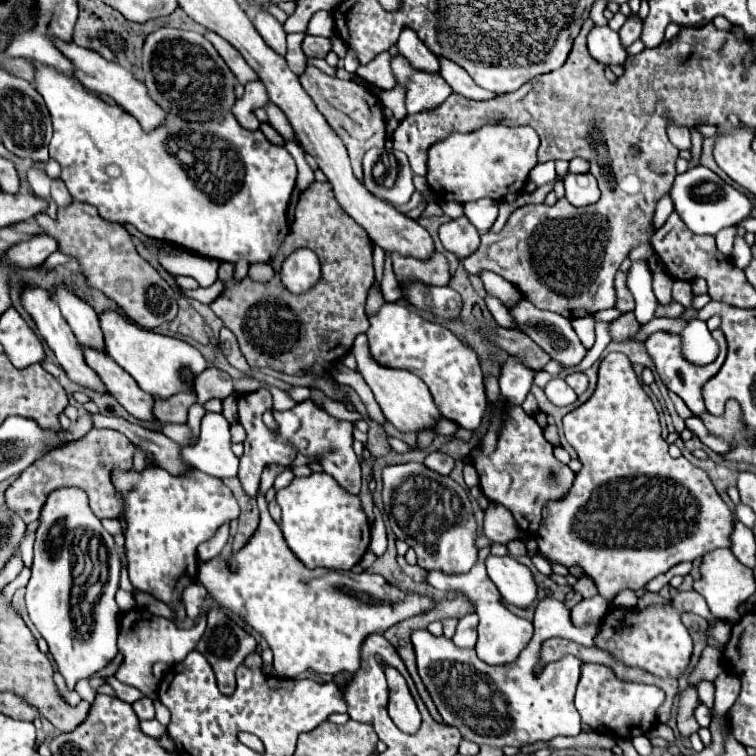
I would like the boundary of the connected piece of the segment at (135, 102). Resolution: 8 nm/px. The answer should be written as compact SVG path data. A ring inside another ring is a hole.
M55 42L57 48L69 58L73 60L75 64L75 76L81 84L85 84L87 90L91 92L97 92L97 94L105 94L105 96L111 96L125 112L129 112L131 116L135 116L139 120L139 124L143 126L145 132L151 132L151 128L159 128L159 124L163 124L163 120L167 120L167 114L163 112L163 108L159 108L159 104L155 104L149 94L147 94L147 88L143 82L135 80L135 76L125 70L123 66L119 64L113 64L109 60L105 60L103 56L99 56L97 52L91 52L87 48L81 48L73 42L65 44L65 42Z

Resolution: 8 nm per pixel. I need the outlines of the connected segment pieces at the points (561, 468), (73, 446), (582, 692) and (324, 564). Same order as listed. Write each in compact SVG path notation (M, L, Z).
M521 406L511 408L501 426L497 450L489 456L477 454L473 466L479 474L479 486L487 500L511 510L519 528L529 536L537 536L541 524L541 510L549 500L561 500L573 486L575 472L553 456L553 444L543 436L543 430L533 416L525 414Z
M93 428L81 440L57 448L25 468L25 472L5 490L5 506L15 512L25 524L31 524L39 518L39 510L49 492L65 486L77 486L87 492L91 510L97 518L117 518L121 512L121 502L111 484L113 466L121 466L123 470L132 468L133 444L115 430Z
M584 663L575 694L575 706L581 714L581 722L593 732L621 738L635 738L647 734L657 722L657 710L665 702L665 692L657 686L621 682L611 668L601 664Z
M313 472L305 478L293 478L289 486L277 492L277 502L283 510L281 532L287 546L307 568L351 570L367 552L371 526L361 500L351 492L343 492L333 476Z

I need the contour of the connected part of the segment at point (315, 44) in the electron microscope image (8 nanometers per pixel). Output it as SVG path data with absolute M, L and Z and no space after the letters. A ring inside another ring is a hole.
M307 34L302 43L302 50L305 56L315 56L315 58L325 58L327 52L331 50L329 38L319 38L319 36L311 36Z

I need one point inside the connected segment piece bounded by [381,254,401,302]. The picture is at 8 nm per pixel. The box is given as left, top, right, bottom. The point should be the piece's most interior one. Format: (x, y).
(390, 287)

